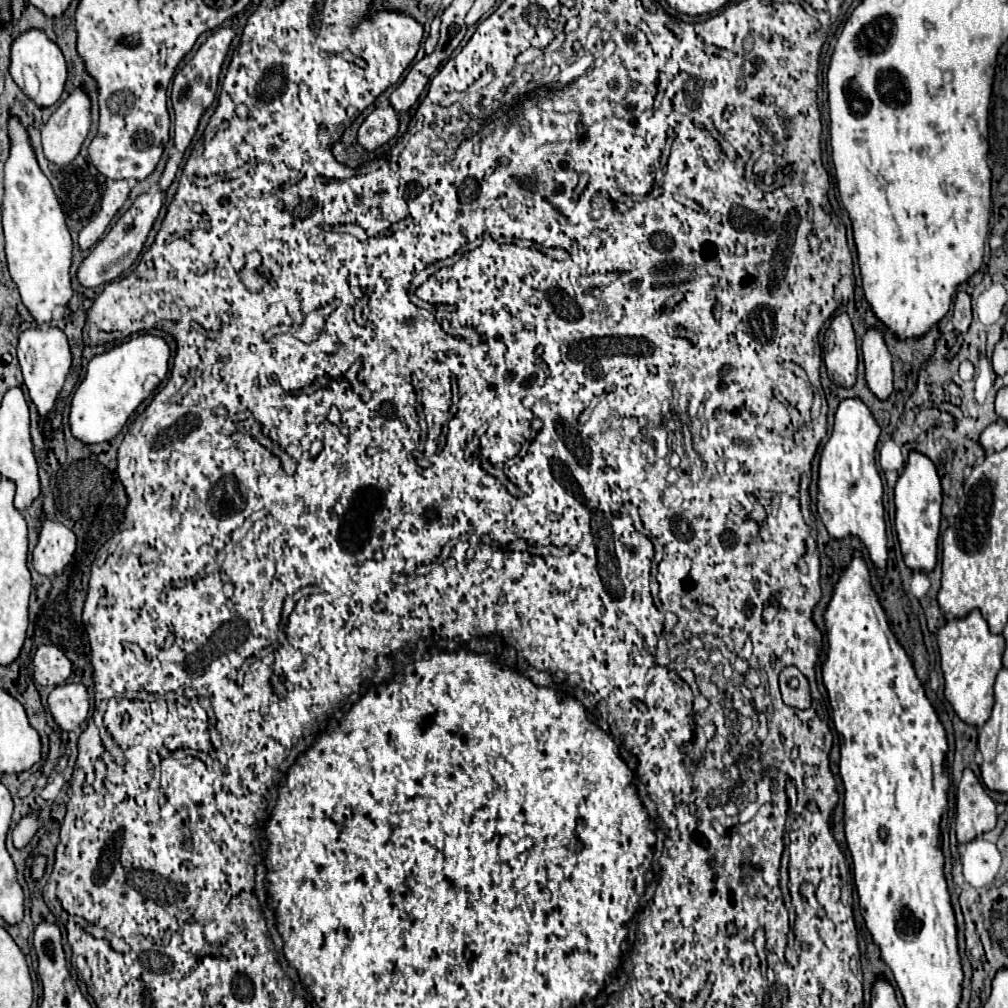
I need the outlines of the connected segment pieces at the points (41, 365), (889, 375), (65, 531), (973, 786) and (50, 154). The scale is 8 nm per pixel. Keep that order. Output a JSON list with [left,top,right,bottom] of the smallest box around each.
[[17,326,71,434],[861,328,893,400],[33,518,75,576],[957,768,997,842],[41,90,91,166]]

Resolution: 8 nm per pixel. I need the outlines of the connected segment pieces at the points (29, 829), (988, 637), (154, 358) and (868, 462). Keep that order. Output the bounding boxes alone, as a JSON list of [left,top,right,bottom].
[[13,814,39,848],[937,610,1003,728],[69,334,169,444],[819,400,887,580]]

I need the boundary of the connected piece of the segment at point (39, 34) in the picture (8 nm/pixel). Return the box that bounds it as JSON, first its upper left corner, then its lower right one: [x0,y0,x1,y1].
[9,28,67,106]

